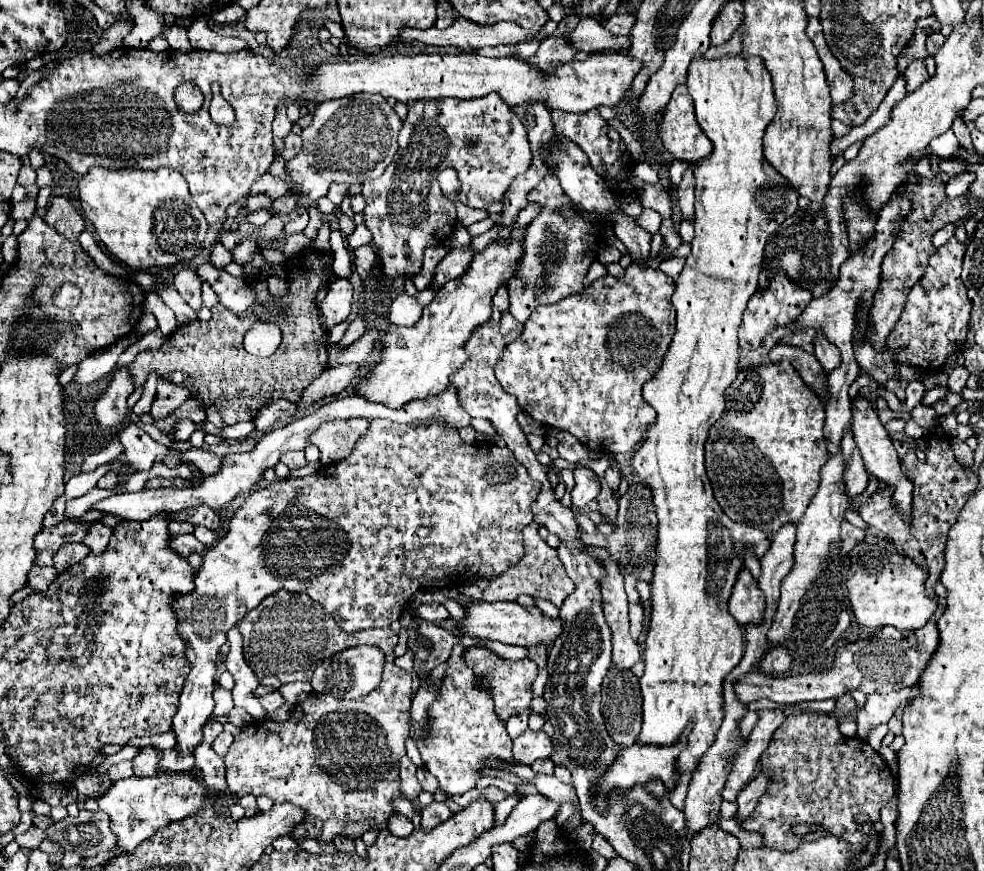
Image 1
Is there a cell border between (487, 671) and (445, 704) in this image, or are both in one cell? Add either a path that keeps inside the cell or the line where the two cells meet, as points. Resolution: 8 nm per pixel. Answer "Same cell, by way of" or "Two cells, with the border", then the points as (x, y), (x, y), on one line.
Two cells, with the border (467, 649), (464, 653), (466, 663), (480, 677), (481, 682), (485, 684), (485, 688), (487, 688), (491, 698), (494, 700), (495, 710), (498, 714)

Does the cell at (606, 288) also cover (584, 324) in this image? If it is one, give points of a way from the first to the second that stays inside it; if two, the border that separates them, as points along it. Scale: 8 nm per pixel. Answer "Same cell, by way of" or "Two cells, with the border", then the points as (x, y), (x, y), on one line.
Same cell, by way of (598, 307)

